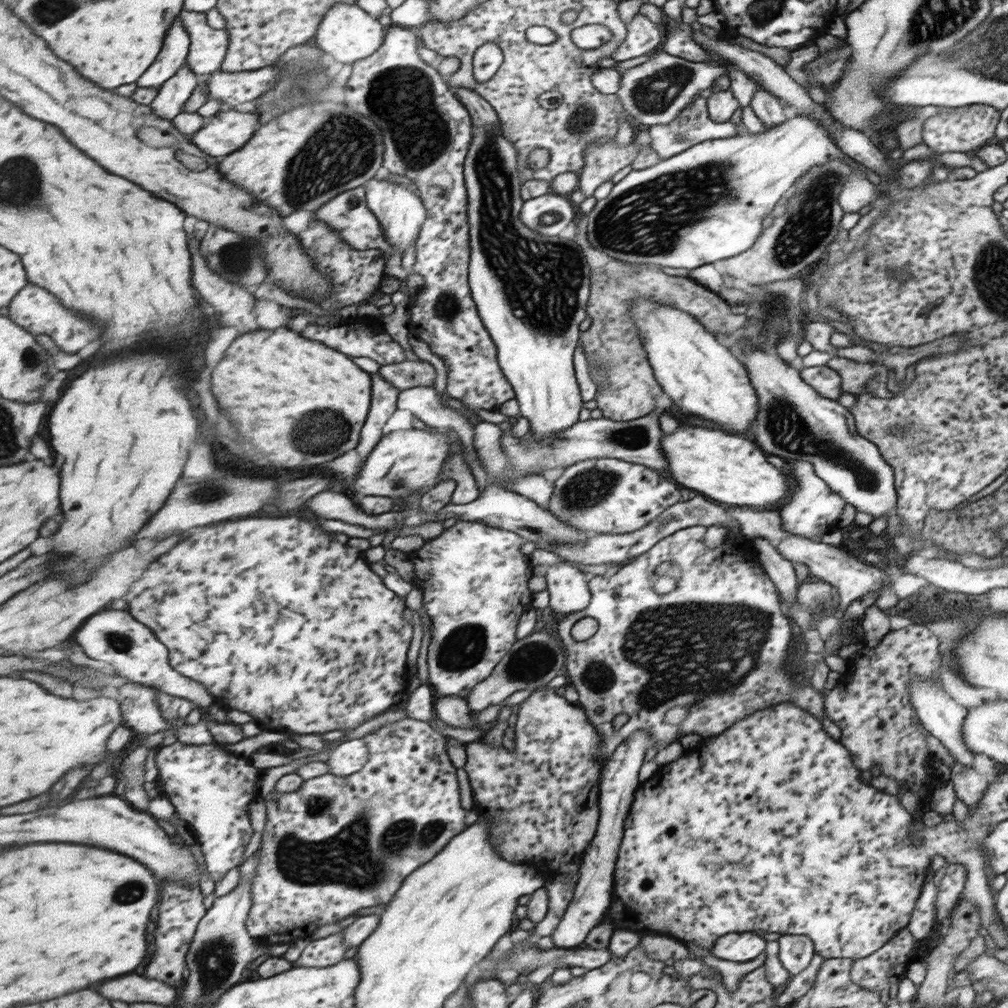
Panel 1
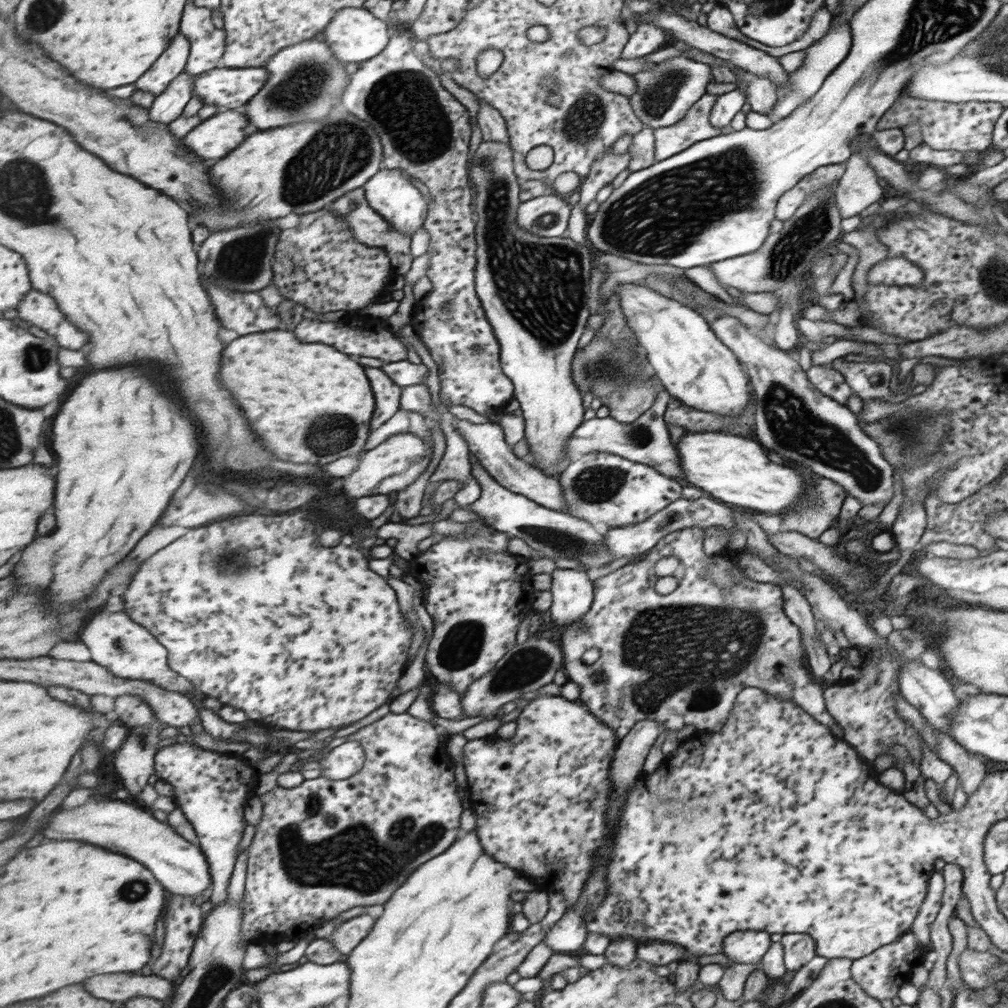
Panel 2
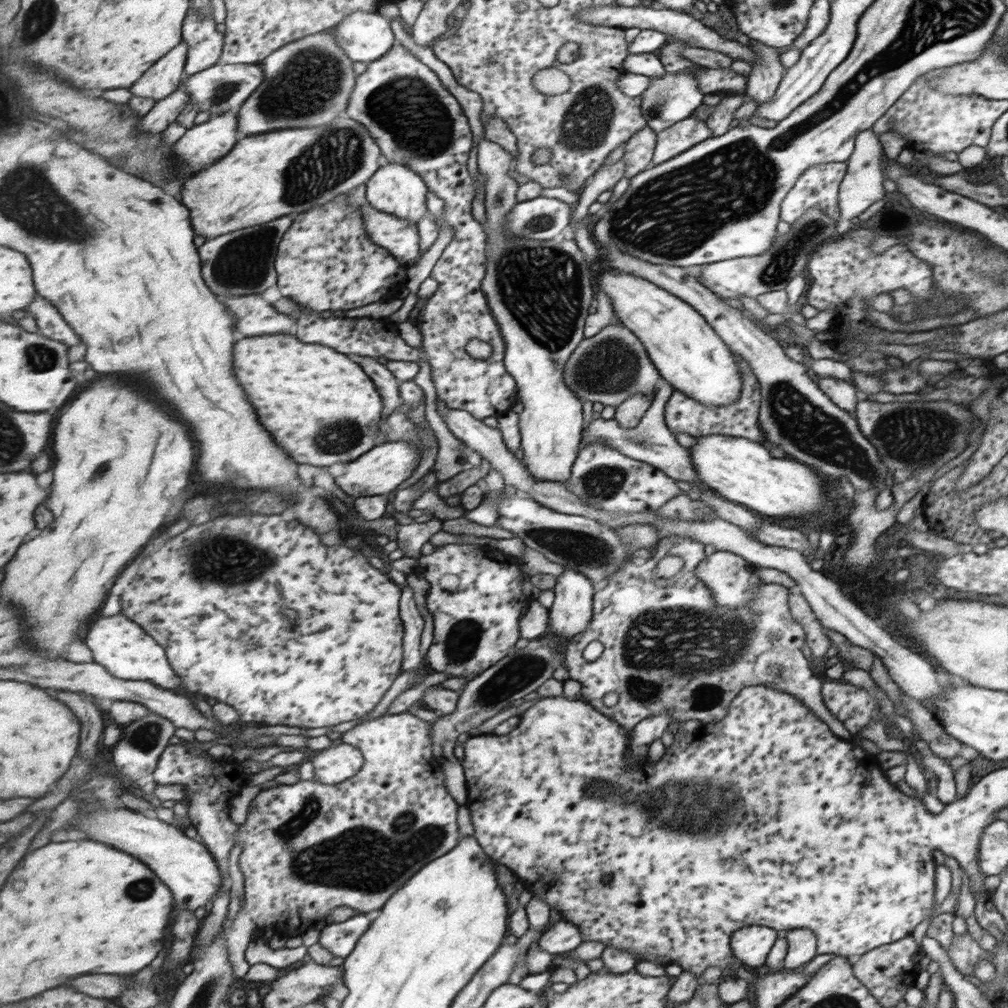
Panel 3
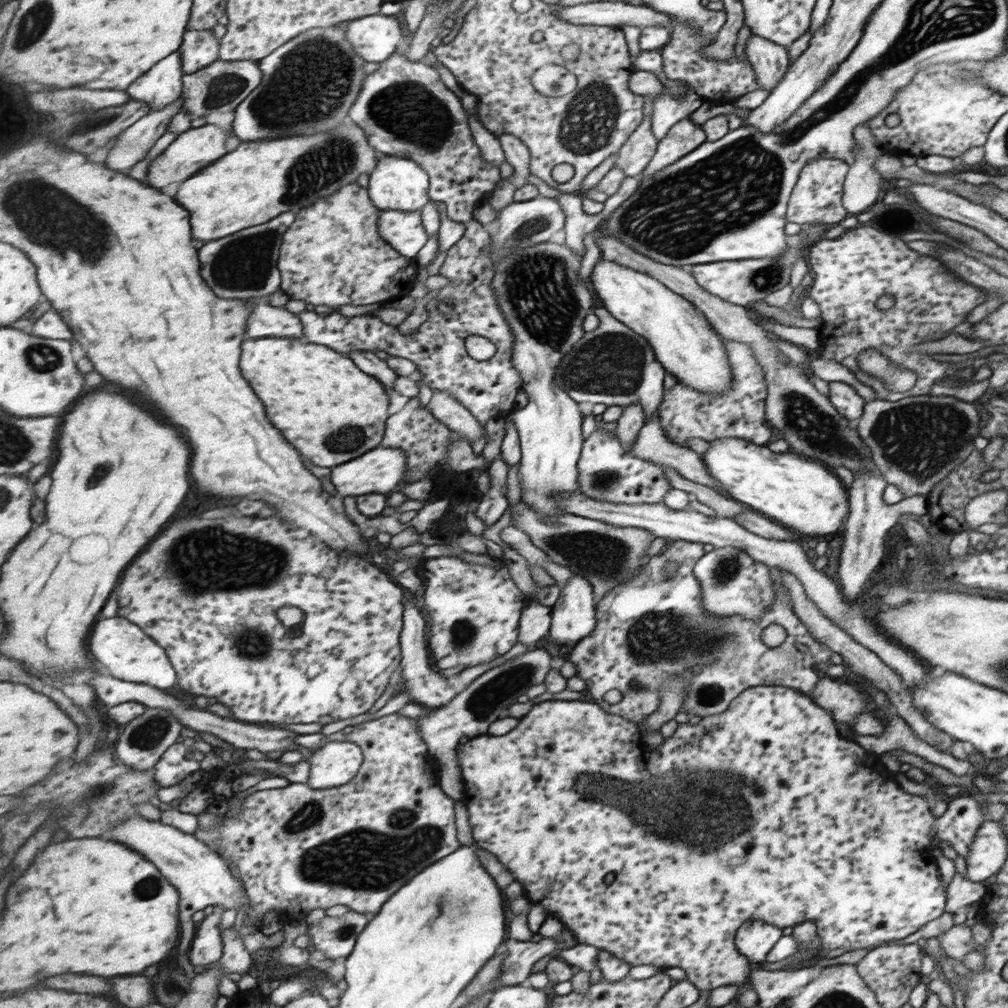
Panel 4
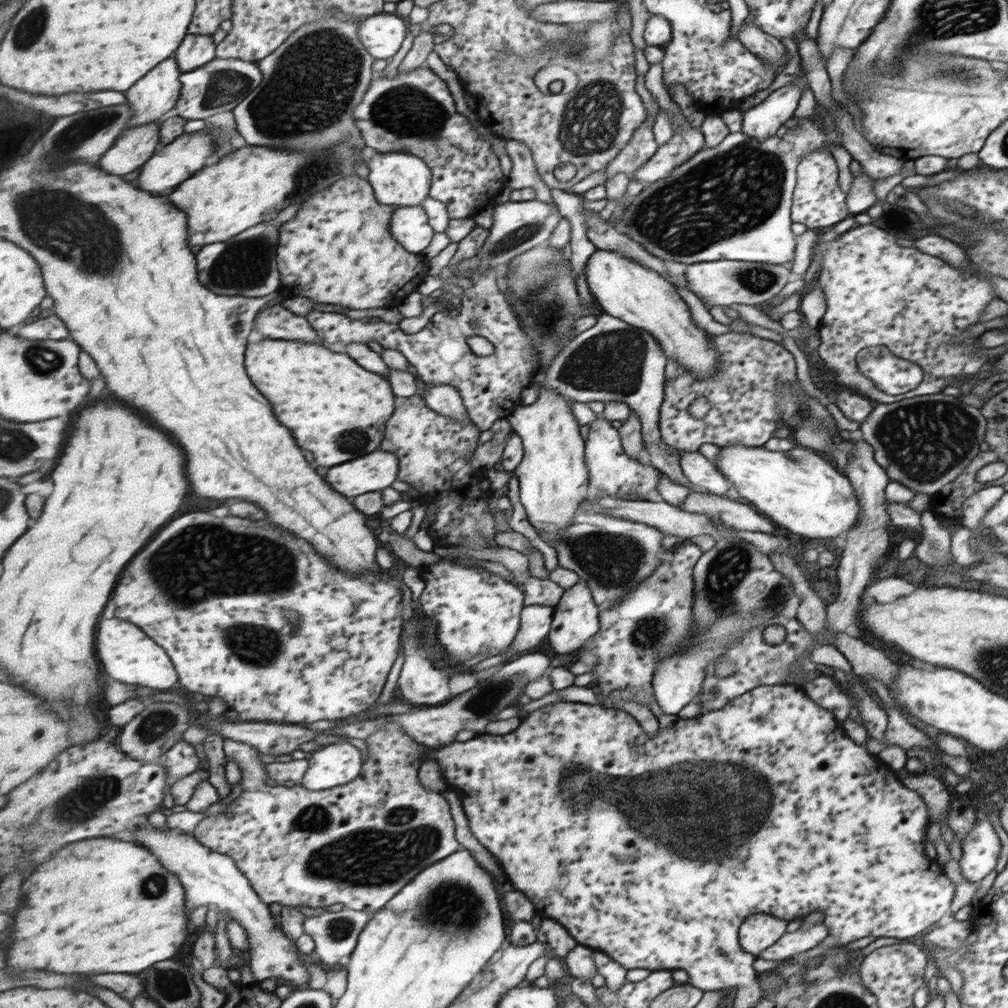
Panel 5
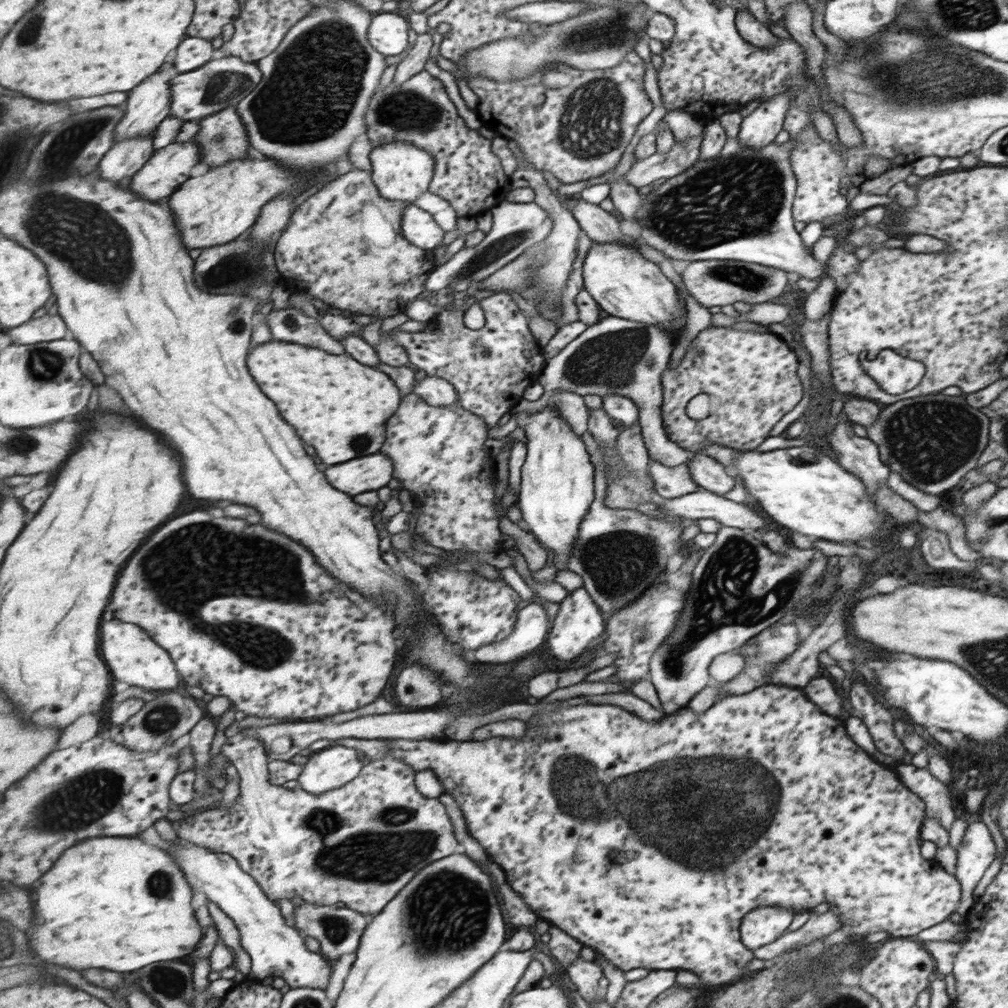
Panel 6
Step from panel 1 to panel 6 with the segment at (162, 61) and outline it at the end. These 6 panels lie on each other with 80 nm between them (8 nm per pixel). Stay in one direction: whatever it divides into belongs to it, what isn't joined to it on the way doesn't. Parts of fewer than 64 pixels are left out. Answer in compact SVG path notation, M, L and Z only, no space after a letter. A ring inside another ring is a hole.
M172 59L163 64L163 68L159 72L155 72L155 76L151 76L151 80L147 80L147 84L139 84L139 88L133 88L129 92L129 104L127 104L127 113L121 120L121 126L116 128L114 140L121 142L133 137L153 137L158 126L170 116L172 105L172 87L171 81L176 78L179 72Z

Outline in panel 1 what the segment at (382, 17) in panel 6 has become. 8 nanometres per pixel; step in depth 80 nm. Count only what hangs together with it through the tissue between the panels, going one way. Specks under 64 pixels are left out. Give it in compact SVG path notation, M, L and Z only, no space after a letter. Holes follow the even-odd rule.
M334 4L331 12L327 12L327 18L322 20L316 32L316 45L320 46L329 60L353 65L361 59L366 59L379 50L385 40L387 30L381 26L377 18L369 15L357 4Z

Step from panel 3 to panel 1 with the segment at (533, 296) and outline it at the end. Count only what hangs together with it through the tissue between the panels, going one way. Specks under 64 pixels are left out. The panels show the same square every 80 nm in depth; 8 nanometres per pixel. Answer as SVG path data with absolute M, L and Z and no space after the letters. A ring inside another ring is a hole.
M498 122L493 127L475 125L471 150L466 156L465 164L466 185L468 190L467 216L470 217L471 222L470 287L475 302L478 305L479 316L482 317L483 324L486 325L486 329L490 332L493 340L498 345L498 359L502 365L502 369L506 373L506 377L514 386L519 412L523 417L530 420L532 439L543 440L543 438L549 438L549 436L557 436L557 434L561 434L561 432L565 432L567 429L571 429L575 424L579 423L579 414L581 414L581 408L583 408L583 398L581 398L581 388L579 388L577 378L575 378L573 354L575 354L575 348L577 348L578 342L580 341L580 335L588 324L589 316L587 305L590 302L590 288L592 285L590 276L592 275L592 270L589 268L587 260L583 257L581 246L570 239L569 233L559 236L558 238L552 238L540 232L535 232L535 230L531 230L529 226L523 224L521 212L526 200L523 200L522 197L522 183L524 180L521 178L520 172L518 171L518 158L518 148L513 141L505 136L501 122Z

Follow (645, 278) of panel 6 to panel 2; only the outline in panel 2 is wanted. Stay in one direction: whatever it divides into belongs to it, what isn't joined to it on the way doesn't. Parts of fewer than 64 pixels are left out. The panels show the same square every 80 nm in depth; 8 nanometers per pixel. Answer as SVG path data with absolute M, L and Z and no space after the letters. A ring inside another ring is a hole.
M621 283L613 291L618 296L619 306L624 314L628 327L632 330L638 345L646 354L648 368L657 376L659 382L671 398L681 400L689 408L702 412L715 413L720 416L742 414L753 395L749 386L749 378L738 357L730 351L717 337L709 322L681 301L668 299L659 295L649 285L638 283Z

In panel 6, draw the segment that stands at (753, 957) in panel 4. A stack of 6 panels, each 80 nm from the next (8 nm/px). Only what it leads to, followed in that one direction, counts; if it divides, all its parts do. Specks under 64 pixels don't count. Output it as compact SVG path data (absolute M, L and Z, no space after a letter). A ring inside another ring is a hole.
M781 907L755 908L747 920L743 920L743 945L753 950L773 942L788 928L794 911Z

